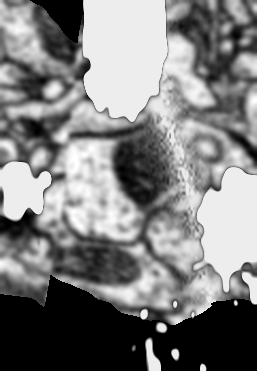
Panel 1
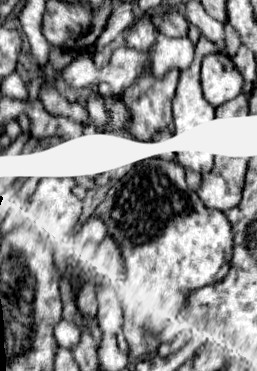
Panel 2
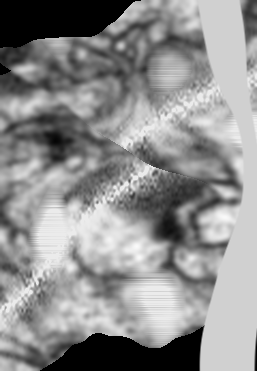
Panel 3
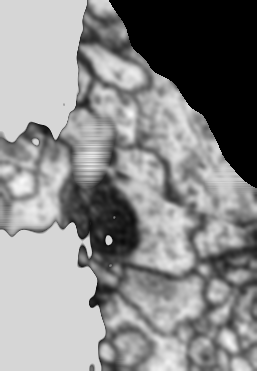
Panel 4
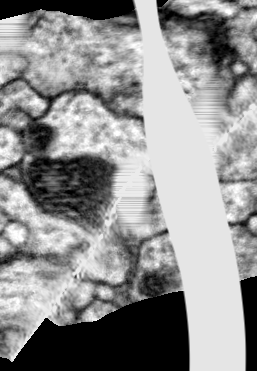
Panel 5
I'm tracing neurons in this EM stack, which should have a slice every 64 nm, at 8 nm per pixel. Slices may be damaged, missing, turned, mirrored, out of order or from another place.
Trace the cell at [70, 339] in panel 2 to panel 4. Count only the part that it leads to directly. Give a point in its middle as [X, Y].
[105, 350]

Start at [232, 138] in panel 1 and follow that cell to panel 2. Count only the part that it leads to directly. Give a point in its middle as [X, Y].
[149, 104]

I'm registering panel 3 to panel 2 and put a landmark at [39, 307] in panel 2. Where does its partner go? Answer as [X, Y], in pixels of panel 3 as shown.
[10, 102]

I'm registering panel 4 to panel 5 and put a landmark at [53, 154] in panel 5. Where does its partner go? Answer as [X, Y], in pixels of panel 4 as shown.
[115, 182]

